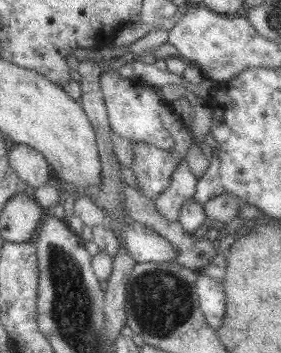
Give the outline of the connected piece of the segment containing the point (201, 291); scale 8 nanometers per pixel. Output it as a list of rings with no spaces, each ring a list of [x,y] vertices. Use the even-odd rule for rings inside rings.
[[[200,275],[196,281],[199,305],[205,315],[205,321],[215,331],[222,326],[226,314],[227,297],[223,283],[211,279],[209,275]]]

